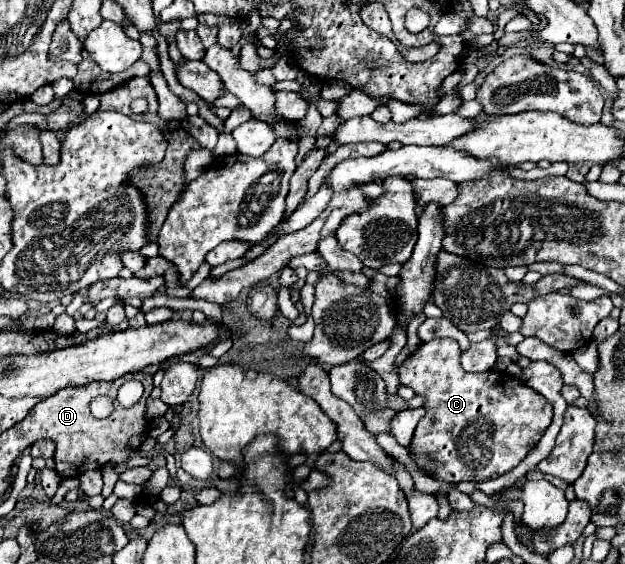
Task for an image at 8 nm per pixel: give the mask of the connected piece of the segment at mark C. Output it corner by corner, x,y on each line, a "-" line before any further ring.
433,339
429,343
423,343
399,367
399,381
411,387
415,395
425,397
425,415
419,421
407,451
411,453
419,471
433,479
449,483
487,481
511,471
527,457
533,445
539,443
553,419
553,405
531,387
525,387
521,379
509,377
507,373
499,371
465,371
459,363
459,345
455,339

